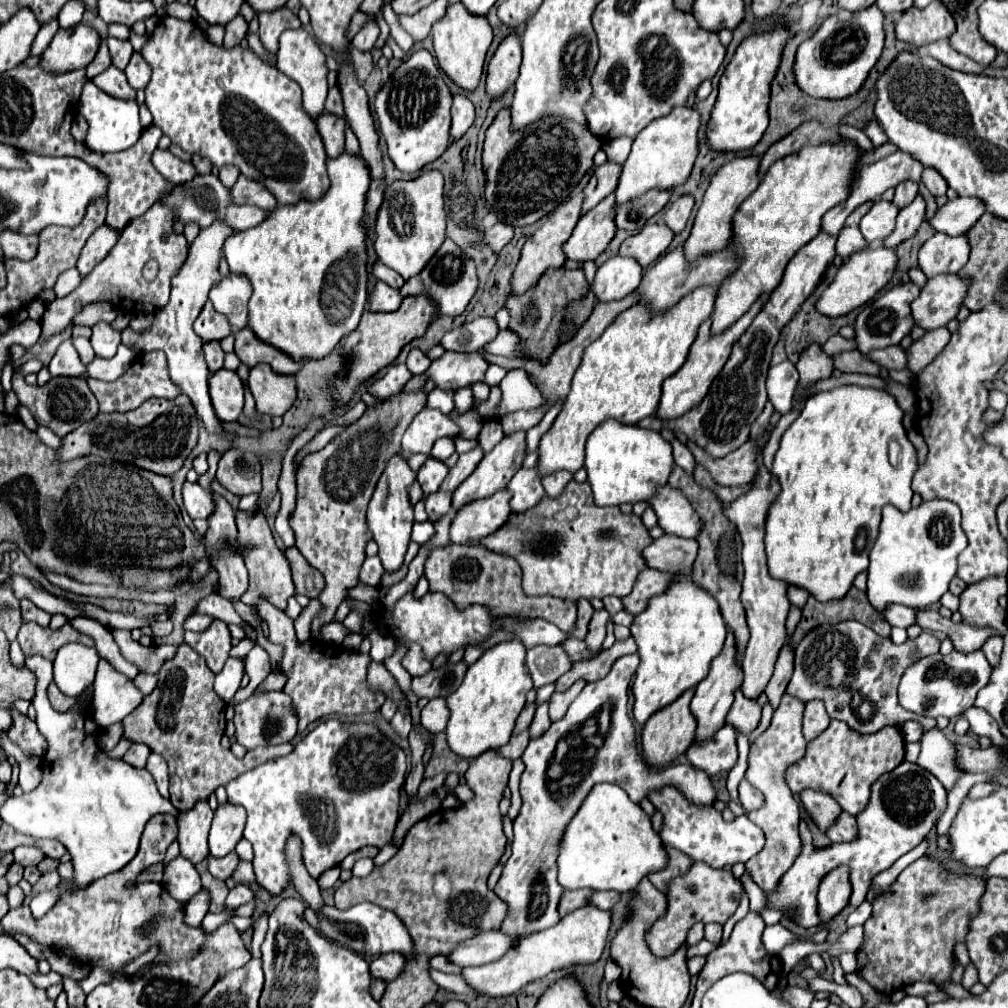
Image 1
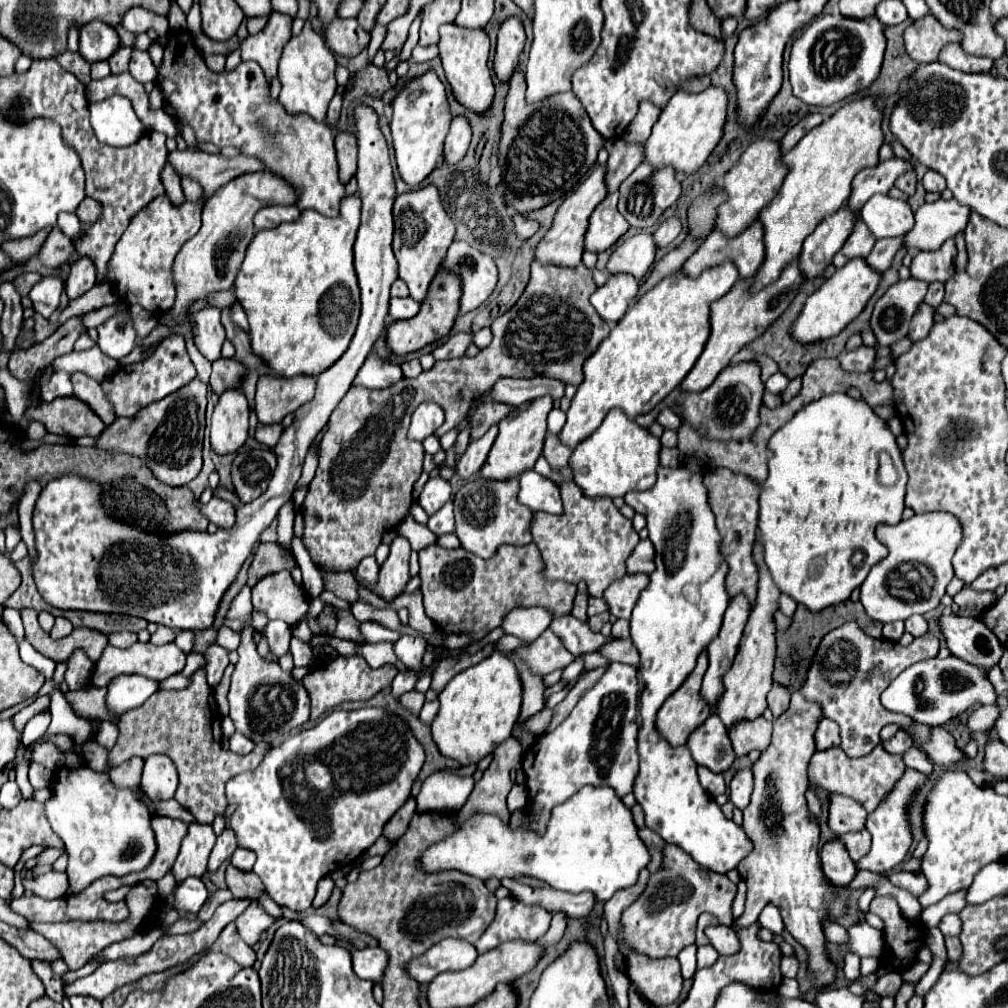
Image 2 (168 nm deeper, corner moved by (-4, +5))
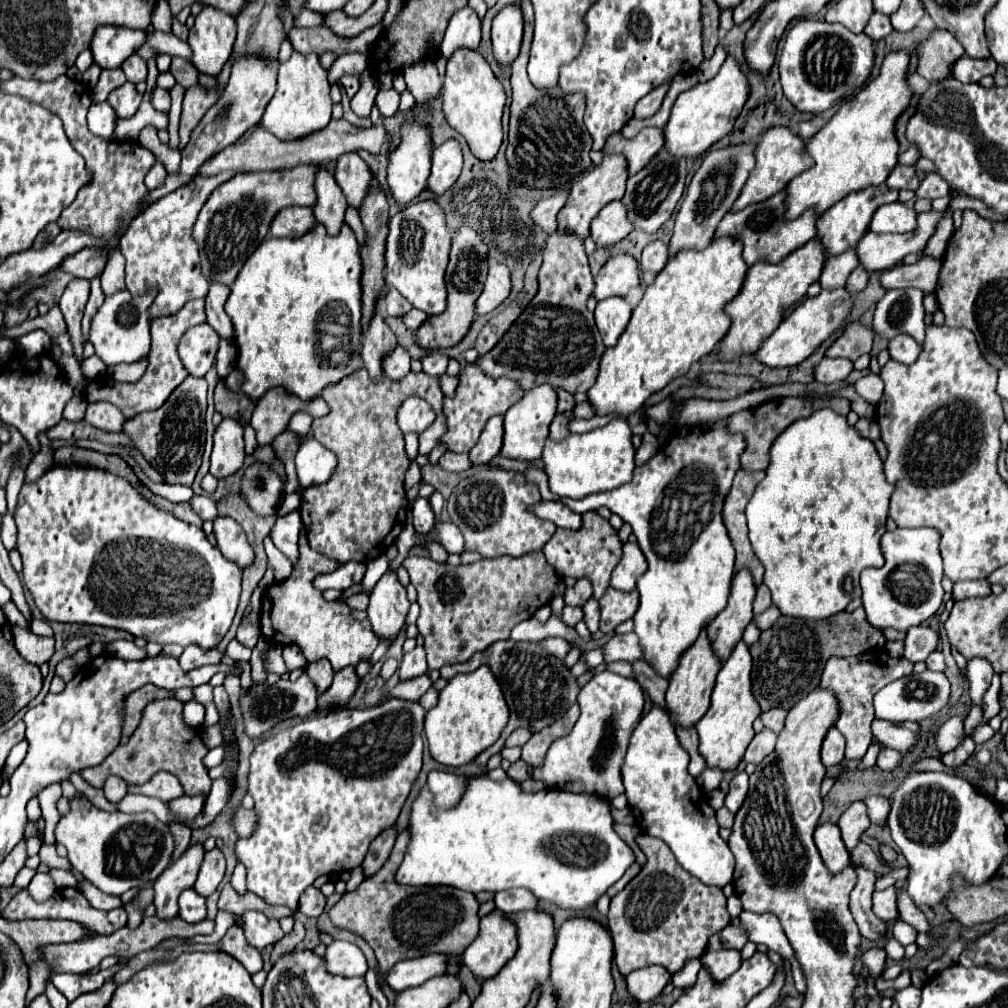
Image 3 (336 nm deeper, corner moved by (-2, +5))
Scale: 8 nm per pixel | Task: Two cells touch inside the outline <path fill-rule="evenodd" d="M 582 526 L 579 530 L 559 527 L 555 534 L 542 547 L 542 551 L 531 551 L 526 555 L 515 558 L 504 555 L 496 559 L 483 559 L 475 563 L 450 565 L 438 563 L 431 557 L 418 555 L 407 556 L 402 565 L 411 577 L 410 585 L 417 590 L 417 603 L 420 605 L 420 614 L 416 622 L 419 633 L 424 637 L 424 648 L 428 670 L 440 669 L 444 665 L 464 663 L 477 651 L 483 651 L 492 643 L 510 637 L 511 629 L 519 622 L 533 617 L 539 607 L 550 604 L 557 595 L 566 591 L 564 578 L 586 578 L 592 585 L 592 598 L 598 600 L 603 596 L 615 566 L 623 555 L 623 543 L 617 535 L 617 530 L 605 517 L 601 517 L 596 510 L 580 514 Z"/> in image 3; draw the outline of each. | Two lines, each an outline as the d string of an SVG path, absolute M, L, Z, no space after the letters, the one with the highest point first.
M596 510L580 514L582 526L579 530L559 527L555 534L542 547L547 563L554 567L556 573L562 578L586 578L592 585L592 598L598 600L603 596L615 566L623 555L623 543L617 535L617 530L605 517L601 517Z
M531 551L515 558L504 555L496 559L483 559L475 563L450 565L438 563L431 557L407 556L402 565L411 577L410 585L417 590L420 614L416 622L419 633L424 637L424 648L428 670L440 669L444 665L464 663L477 651L483 651L492 643L510 637L511 629L519 622L533 617L539 607L550 604L557 595L566 591L564 578L559 577L553 566L547 563L542 551Z

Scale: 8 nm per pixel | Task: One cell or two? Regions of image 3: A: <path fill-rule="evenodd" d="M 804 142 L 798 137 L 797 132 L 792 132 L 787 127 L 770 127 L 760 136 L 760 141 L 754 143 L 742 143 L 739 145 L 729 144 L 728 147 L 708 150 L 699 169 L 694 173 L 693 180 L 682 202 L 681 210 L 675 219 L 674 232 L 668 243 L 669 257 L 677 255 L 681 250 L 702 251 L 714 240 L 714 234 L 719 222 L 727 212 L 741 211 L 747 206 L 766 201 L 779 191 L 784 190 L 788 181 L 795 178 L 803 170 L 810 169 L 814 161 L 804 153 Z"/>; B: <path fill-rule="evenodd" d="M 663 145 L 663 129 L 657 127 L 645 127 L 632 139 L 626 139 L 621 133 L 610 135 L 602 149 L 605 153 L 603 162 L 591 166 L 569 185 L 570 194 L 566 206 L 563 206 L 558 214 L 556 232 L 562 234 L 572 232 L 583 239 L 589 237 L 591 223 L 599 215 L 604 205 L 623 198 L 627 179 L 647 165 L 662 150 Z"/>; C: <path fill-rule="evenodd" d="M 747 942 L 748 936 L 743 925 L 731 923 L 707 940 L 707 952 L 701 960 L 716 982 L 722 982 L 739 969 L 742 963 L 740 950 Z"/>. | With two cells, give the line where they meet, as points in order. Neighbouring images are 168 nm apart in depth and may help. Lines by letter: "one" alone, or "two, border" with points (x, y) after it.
A: two, border (756, 144), (753, 150), (754, 166), (730, 206), (730, 211)
B: two, border (605, 154), (619, 154), (626, 162), (626, 170), (629, 176)
C: two, border (739, 950), (731, 947), (707, 951)

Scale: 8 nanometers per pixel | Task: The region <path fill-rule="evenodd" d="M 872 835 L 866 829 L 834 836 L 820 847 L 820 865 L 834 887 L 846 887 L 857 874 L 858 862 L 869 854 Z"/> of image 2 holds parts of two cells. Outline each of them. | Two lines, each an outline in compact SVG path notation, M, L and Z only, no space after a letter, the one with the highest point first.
M866 829L862 831L856 831L849 834L843 834L838 836L838 839L844 843L846 851L849 852L849 857L853 860L854 864L858 864L861 858L865 858L865 855L869 854L872 844L872 835Z
M834 836L820 847L820 865L825 878L838 888L846 887L858 870L838 836Z

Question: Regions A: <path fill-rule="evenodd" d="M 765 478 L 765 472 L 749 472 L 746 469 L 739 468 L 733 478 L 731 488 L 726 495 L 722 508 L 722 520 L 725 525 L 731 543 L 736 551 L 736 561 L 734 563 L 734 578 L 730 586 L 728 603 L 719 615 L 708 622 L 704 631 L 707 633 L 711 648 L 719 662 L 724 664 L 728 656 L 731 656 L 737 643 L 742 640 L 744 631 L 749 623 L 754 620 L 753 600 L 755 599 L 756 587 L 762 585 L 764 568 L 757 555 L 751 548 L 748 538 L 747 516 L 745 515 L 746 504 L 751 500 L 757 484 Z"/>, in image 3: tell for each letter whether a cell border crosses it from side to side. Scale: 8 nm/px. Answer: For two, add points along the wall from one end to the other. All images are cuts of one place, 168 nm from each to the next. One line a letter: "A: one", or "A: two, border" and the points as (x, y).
A: two, border (734, 576), (740, 570), (746, 569), (756, 586)

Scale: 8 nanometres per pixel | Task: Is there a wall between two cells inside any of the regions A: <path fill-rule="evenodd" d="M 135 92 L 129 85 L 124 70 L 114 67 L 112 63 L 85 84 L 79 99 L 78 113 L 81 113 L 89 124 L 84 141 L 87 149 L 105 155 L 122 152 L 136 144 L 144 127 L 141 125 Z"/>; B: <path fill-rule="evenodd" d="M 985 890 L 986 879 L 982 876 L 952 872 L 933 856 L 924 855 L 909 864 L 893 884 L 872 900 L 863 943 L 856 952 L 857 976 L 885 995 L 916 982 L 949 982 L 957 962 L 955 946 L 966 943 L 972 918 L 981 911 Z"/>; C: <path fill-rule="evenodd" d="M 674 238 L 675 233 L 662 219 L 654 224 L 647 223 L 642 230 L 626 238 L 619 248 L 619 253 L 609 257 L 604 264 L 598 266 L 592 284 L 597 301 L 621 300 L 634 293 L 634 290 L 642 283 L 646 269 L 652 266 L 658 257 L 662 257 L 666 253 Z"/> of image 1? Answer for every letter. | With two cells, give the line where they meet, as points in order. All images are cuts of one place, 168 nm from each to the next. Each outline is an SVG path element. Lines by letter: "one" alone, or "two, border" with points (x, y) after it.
A: two, border (90, 80), (110, 95), (134, 99)
B: one
C: two, border (618, 254), (633, 257), (645, 269)

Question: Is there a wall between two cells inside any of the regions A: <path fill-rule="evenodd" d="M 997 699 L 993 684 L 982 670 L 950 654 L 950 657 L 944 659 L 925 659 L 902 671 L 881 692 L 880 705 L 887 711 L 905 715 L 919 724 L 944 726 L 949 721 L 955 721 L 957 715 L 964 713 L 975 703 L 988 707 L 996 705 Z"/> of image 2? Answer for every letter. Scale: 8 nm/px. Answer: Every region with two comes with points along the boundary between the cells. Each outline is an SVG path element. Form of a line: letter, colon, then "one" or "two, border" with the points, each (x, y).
A: one

